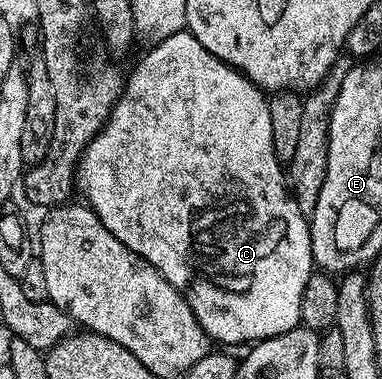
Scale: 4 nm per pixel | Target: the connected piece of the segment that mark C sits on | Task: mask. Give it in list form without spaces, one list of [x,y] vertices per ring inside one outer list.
[[[186,31],[182,33],[174,33],[169,35],[163,41],[156,42],[151,50],[140,59],[135,65],[135,70],[125,77],[125,84],[122,93],[119,94],[117,103],[111,108],[111,114],[107,120],[107,124],[103,126],[103,130],[90,141],[85,147],[83,157],[79,161],[77,170],[77,185],[87,198],[86,204],[94,213],[99,216],[101,223],[105,223],[105,227],[113,235],[117,235],[117,239],[121,239],[121,243],[125,243],[125,247],[129,247],[129,251],[139,253],[153,267],[157,267],[157,271],[161,271],[161,275],[165,275],[165,279],[169,279],[169,283],[173,283],[173,287],[179,293],[182,293],[185,300],[189,303],[189,307],[193,311],[193,315],[197,319],[197,323],[201,323],[203,330],[207,332],[212,342],[221,344],[223,347],[231,347],[227,345],[243,345],[263,341],[266,337],[276,337],[285,331],[296,328],[300,324],[299,312],[301,311],[301,295],[305,295],[305,283],[309,283],[313,272],[313,262],[311,259],[311,227],[308,218],[299,209],[299,205],[295,202],[292,190],[289,188],[288,182],[285,180],[284,166],[277,159],[277,155],[273,149],[273,119],[269,119],[269,107],[267,102],[268,94],[264,90],[259,89],[252,81],[247,78],[244,73],[238,73],[231,65],[226,65],[221,59],[217,59],[217,55],[213,55],[209,51],[205,51],[205,47],[201,47],[201,43],[197,43],[197,39],[192,33]]]

